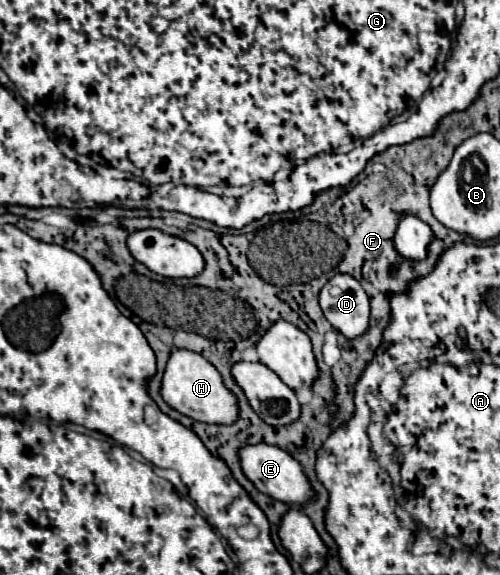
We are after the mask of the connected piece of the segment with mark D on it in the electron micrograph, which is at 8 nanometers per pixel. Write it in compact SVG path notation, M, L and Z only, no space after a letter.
M335 275L321 289L319 305L327 321L347 339L357 339L369 329L369 297L351 275Z

